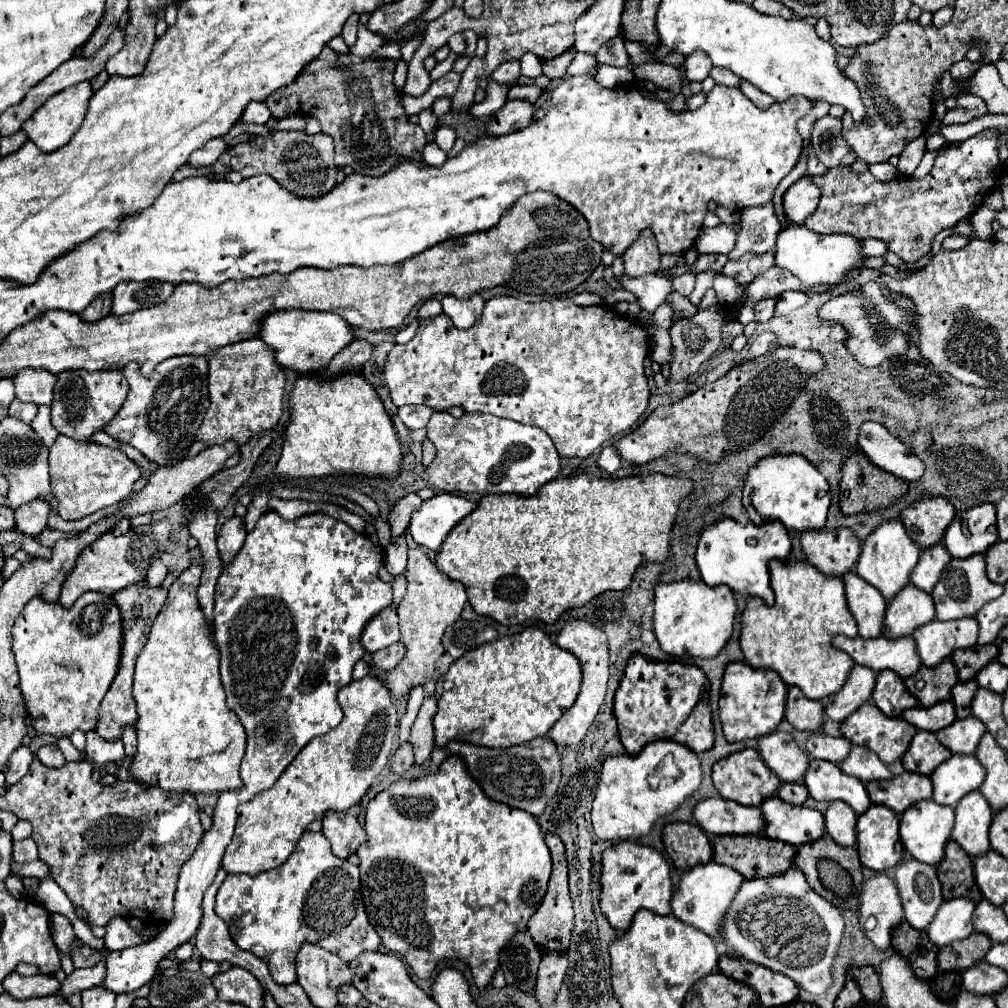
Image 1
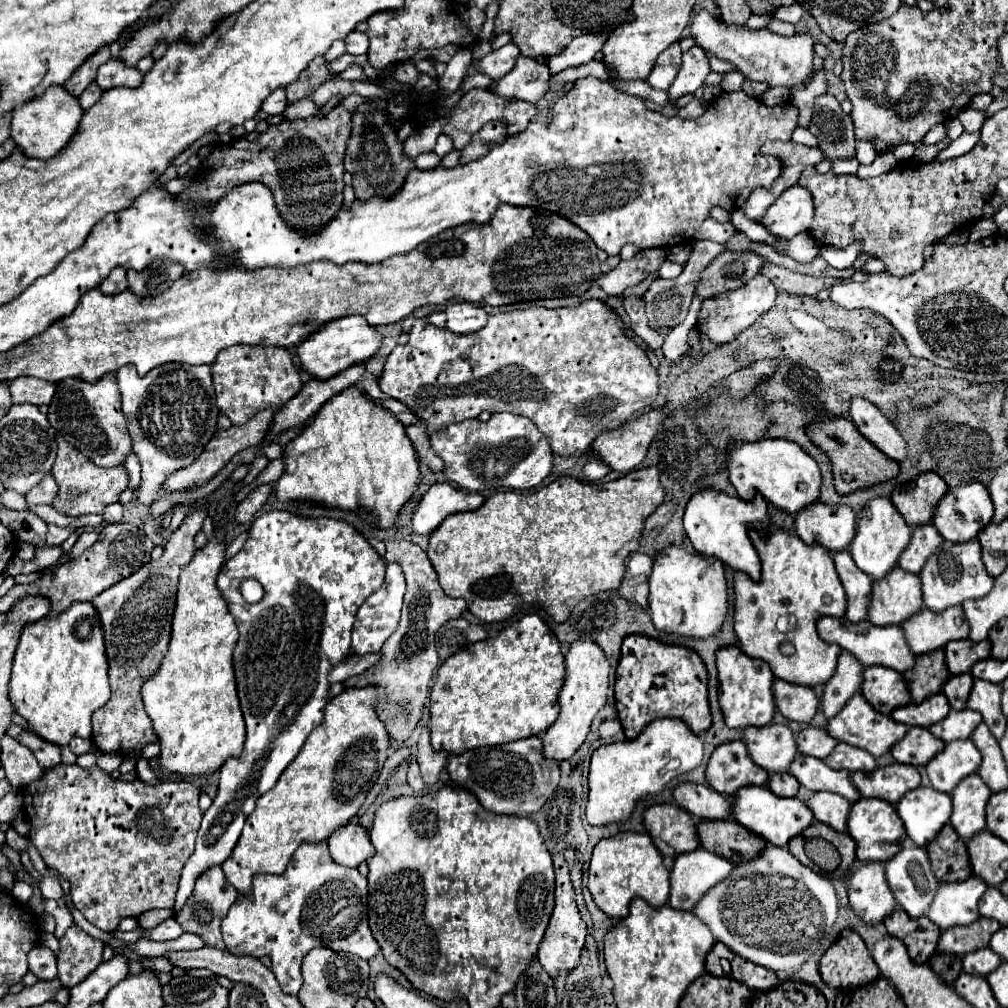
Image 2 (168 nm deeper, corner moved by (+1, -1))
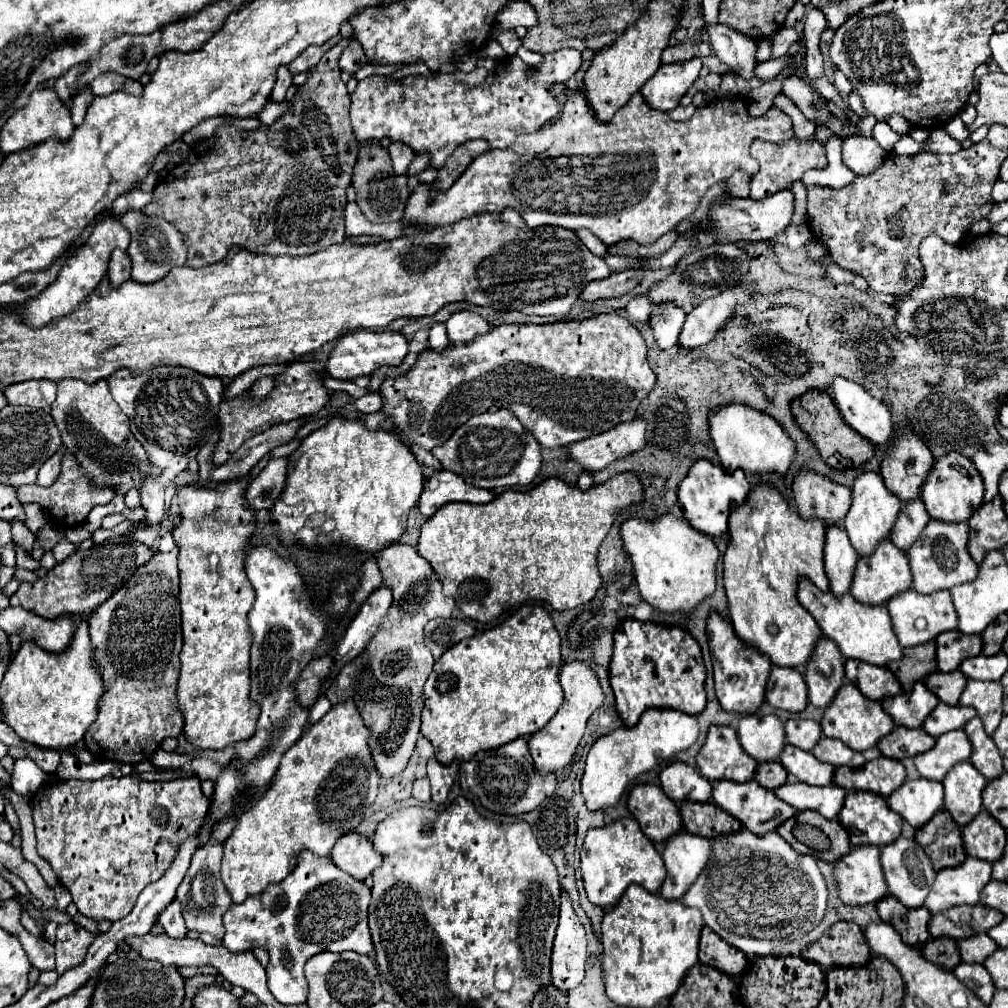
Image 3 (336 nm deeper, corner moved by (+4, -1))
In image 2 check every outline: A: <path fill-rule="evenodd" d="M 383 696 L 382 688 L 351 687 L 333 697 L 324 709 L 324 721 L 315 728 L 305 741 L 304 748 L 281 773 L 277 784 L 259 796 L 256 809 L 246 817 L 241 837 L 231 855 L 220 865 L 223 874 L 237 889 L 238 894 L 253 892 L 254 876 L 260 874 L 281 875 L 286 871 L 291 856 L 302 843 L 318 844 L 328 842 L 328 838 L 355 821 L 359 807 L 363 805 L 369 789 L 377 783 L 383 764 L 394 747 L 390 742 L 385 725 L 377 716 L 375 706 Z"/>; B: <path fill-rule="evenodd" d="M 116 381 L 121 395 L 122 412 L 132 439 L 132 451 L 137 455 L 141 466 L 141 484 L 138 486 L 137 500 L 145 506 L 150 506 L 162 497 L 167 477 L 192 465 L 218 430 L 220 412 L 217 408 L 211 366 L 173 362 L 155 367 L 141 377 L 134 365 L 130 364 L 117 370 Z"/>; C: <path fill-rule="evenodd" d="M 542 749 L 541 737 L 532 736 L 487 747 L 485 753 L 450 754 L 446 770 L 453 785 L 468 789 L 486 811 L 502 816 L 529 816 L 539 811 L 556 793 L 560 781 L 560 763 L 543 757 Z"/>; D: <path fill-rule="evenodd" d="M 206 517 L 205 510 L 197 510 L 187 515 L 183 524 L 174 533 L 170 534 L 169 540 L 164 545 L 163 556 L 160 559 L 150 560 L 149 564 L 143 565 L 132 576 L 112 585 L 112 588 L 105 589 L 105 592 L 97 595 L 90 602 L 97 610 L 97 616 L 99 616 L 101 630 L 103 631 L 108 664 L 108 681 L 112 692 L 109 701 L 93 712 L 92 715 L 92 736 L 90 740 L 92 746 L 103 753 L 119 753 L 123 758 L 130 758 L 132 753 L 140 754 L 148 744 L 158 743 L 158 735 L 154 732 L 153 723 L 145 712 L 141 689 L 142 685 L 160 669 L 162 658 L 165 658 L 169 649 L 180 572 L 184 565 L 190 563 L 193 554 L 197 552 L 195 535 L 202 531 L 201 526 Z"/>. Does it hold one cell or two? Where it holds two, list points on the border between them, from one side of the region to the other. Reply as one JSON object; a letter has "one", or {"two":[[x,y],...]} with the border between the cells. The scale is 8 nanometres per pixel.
{"A":"one","B":"one","C":"one","D":"one"}

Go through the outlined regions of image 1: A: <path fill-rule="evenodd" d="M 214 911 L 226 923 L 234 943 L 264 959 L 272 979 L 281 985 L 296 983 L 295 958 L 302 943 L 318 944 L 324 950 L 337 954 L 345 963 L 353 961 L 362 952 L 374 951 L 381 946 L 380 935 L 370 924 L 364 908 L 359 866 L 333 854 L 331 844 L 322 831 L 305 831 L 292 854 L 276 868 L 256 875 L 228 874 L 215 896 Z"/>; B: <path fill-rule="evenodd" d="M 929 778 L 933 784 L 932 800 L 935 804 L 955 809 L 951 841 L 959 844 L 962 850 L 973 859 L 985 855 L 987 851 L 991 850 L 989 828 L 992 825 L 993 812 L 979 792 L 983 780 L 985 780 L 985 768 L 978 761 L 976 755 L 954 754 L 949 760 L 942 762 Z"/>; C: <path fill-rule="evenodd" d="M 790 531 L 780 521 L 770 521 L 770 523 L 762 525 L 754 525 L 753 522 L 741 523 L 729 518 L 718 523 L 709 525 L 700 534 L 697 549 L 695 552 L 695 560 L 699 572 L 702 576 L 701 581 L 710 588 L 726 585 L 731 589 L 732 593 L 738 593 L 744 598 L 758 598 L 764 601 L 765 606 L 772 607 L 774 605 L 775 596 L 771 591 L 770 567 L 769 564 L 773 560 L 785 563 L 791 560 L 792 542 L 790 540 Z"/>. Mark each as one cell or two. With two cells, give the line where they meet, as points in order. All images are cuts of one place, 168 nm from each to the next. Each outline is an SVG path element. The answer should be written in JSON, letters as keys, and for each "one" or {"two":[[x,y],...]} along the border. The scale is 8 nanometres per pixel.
{"A":"one","B":{"two":[[978,791],[975,790],[966,794],[955,805],[955,808]]},"C":"one"}

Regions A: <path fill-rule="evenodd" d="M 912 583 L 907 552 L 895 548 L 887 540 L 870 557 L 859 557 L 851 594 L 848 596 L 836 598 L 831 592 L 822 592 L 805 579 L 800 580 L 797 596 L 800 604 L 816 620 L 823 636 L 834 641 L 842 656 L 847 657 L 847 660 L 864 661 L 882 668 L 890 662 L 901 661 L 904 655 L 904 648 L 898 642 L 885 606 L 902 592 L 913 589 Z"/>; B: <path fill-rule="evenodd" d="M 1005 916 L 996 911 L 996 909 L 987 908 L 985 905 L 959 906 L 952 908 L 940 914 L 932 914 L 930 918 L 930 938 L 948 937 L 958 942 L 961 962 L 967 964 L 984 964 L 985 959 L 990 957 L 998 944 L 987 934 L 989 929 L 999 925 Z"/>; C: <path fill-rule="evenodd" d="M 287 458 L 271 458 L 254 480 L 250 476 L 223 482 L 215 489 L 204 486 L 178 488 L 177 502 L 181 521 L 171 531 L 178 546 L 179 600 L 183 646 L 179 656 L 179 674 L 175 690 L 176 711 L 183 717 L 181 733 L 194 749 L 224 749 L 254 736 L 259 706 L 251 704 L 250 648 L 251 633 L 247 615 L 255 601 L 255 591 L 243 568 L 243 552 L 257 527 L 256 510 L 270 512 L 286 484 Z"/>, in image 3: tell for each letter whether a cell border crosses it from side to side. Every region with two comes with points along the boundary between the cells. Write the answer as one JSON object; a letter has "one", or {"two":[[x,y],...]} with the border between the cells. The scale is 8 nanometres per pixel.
{"A":{"two":[[851,593],[860,603],[868,604],[872,607],[884,607]]},"B":{"two":[[986,933],[980,932],[957,941]]},"C":{"two":[[251,480],[246,485],[243,495],[247,507],[253,513]]}}

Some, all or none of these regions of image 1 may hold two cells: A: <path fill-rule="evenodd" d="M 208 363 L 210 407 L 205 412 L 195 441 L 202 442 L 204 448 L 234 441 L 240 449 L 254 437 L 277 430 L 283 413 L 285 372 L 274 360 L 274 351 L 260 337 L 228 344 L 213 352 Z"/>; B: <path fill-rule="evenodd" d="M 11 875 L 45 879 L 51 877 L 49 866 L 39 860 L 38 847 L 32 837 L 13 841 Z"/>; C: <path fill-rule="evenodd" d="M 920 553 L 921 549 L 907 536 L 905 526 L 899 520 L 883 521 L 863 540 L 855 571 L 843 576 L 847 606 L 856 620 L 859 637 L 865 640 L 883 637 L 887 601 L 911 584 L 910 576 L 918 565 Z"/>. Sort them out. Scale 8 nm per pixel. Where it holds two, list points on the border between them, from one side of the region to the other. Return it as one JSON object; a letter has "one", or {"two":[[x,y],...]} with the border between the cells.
{"A":"one","B":{"two":[[38,858],[24,863],[13,861]]},"C":{"two":[[854,572],[874,586],[887,600]]}}

